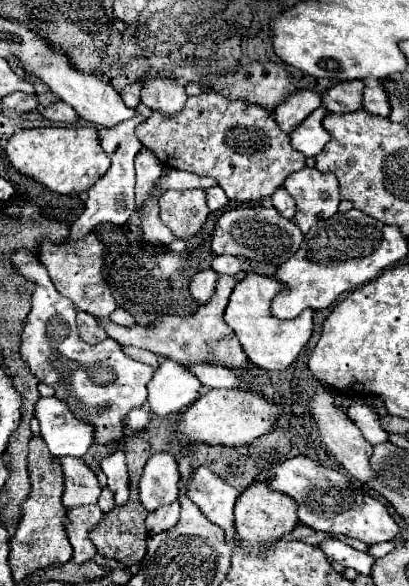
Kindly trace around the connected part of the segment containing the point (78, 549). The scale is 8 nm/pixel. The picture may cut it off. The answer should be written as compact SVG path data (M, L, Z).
M98 504L78 506L78 508L68 510L68 518L66 518L64 524L66 524L68 540L74 548L72 560L76 564L88 562L96 554L96 546L90 540L90 532L96 528L100 518L102 518L102 510L100 510Z

